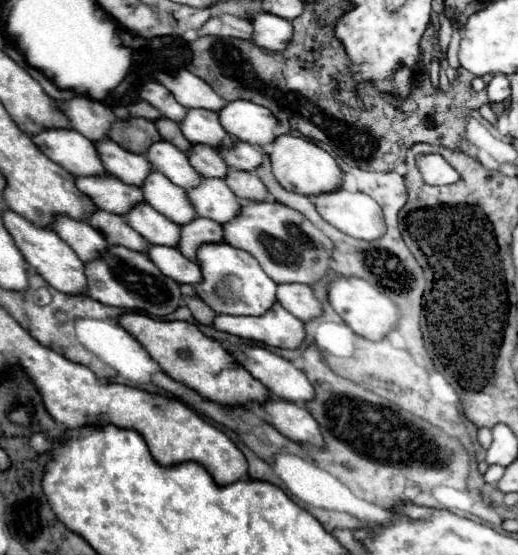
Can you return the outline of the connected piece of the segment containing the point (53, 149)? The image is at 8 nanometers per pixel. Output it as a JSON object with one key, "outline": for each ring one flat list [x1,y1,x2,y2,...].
{"outline":[[47,128,37,136,31,136,43,154,47,154,61,168,73,176,105,176,107,170,99,160,97,148,77,130,53,130]]}

